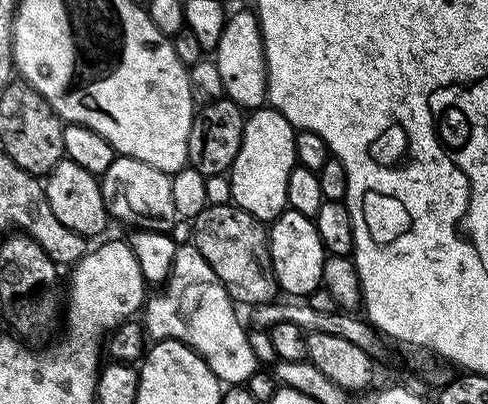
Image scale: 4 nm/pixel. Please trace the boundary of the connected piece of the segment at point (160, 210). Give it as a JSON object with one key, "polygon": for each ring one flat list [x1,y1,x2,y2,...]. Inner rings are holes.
{"polygon":[[118,155,111,162,111,166,107,166,107,170,100,173,99,179,103,202,109,209,109,215,114,221,122,220,125,224,133,224,129,226,134,229,147,232,169,232,172,229,172,224,178,223,179,217,175,210,175,198,171,194,170,173,159,170,147,162,139,162,139,158]]}

